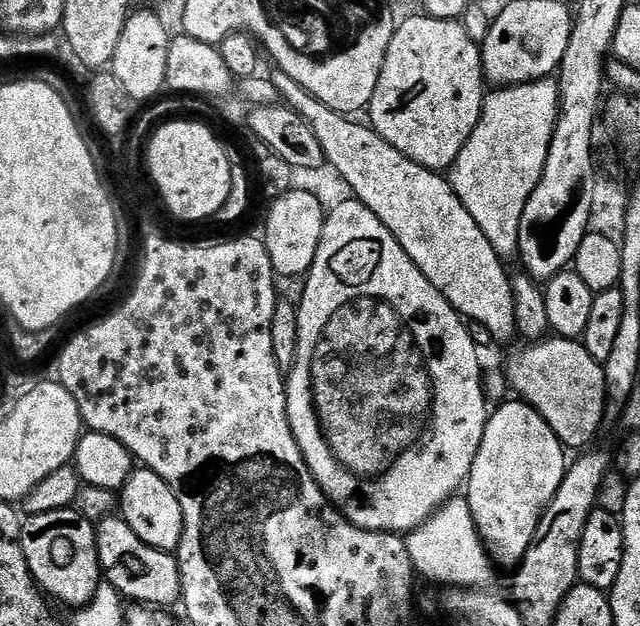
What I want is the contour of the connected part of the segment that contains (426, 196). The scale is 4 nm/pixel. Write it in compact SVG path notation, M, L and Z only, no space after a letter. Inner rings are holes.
M274 69L271 74L278 95L283 99L284 105L290 106L315 132L315 140L319 140L319 148L323 148L323 156L326 163L337 169L337 174L353 189L352 197L361 202L399 240L403 252L411 256L411 260L435 284L443 297L450 302L457 313L470 323L487 328L490 339L496 342L509 342L512 338L518 337L517 325L515 324L515 298L513 296L513 284L511 281L510 271L505 271L506 263L497 255L495 248L491 248L491 240L483 236L483 228L475 224L475 219L471 217L471 212L463 208L459 196L454 192L453 186L449 183L448 177L442 176L436 170L428 170L419 164L415 164L410 158L405 158L399 148L387 144L383 136L379 136L372 125L364 121L353 122L352 117L335 112L327 108L303 84L295 84L287 72Z

